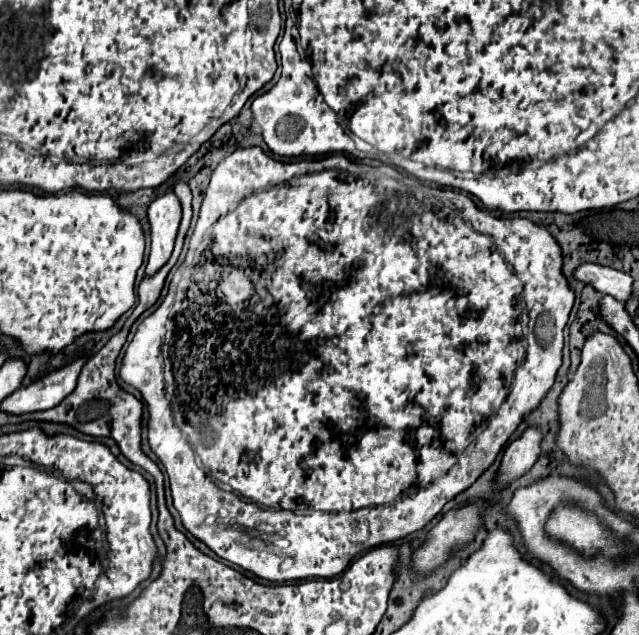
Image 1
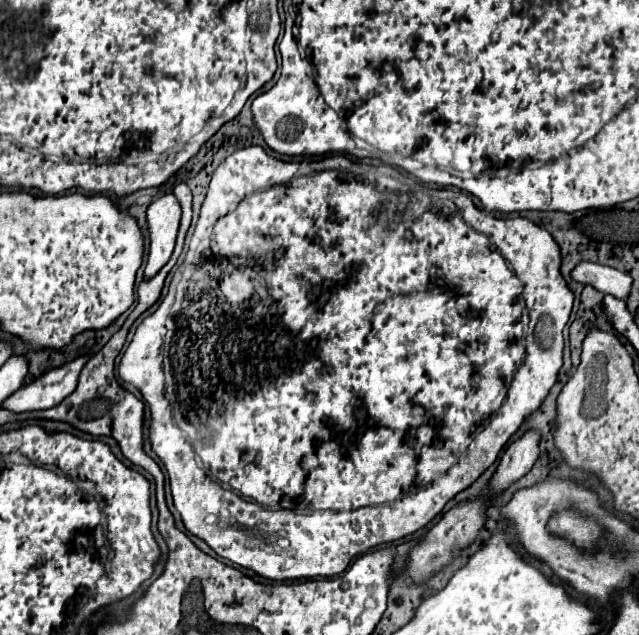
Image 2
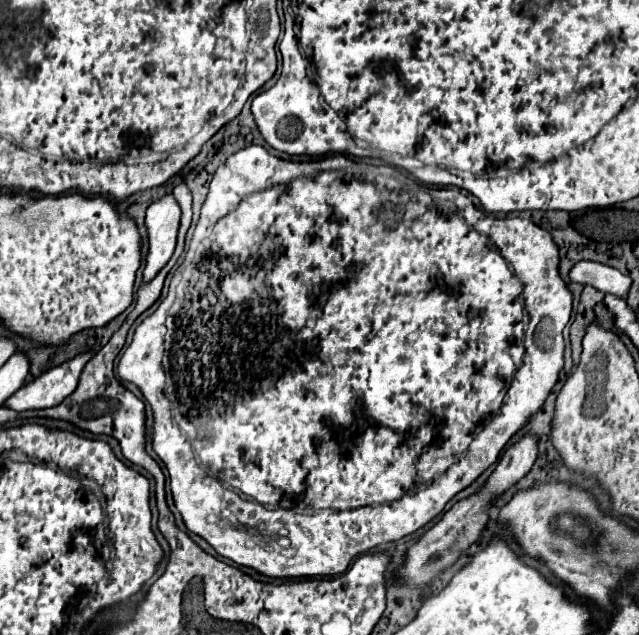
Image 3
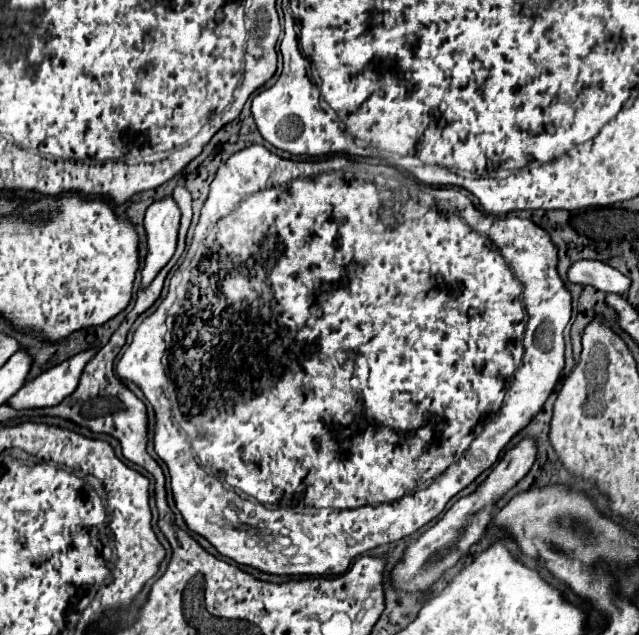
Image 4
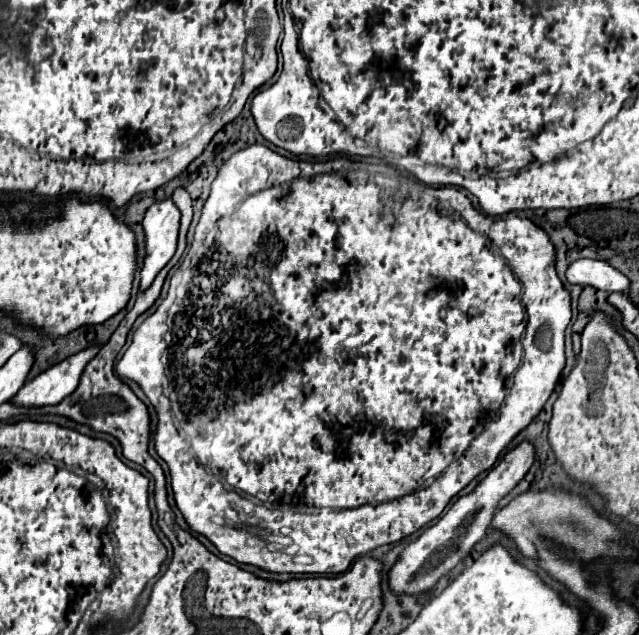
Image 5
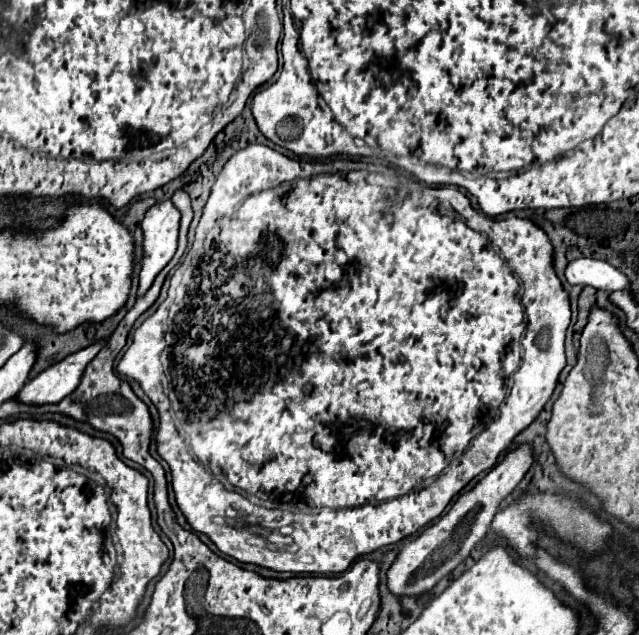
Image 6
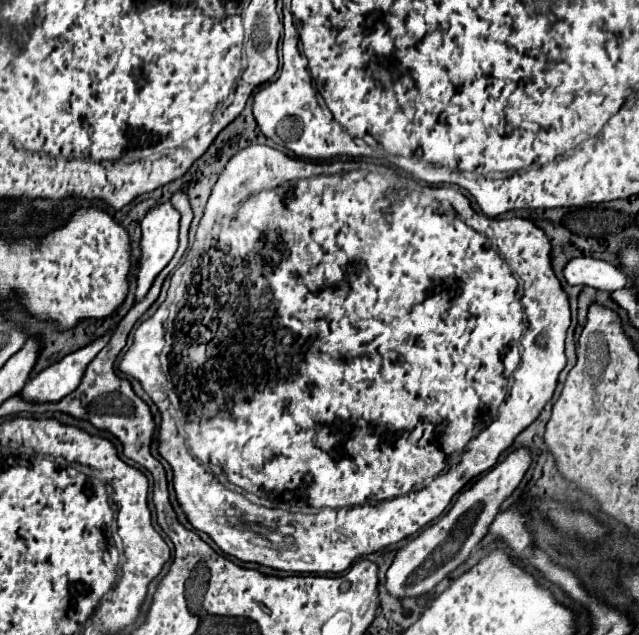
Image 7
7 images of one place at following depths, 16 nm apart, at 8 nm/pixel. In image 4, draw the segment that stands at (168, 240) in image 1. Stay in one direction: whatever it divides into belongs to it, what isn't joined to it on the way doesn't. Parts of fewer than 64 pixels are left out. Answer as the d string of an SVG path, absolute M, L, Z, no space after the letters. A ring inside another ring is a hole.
M172 198L154 202L146 210L144 230L146 230L148 254L142 268L142 288L150 286L156 274L174 256L178 226L180 226L180 210Z

